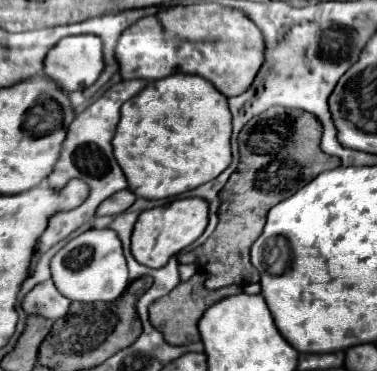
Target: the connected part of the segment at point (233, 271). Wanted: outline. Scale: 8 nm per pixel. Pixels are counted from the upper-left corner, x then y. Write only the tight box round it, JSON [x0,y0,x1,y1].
[179,106,341,290]

